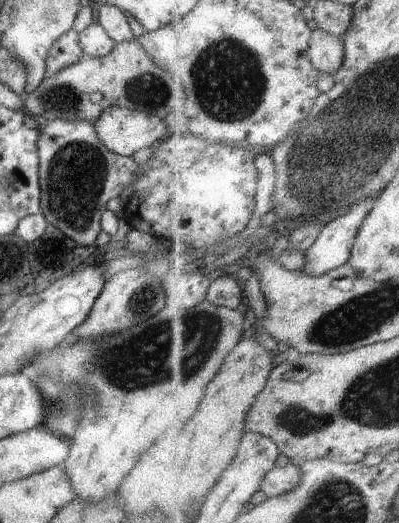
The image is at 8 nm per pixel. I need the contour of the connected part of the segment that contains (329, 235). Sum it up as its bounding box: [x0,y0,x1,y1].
[301,197,378,277]

